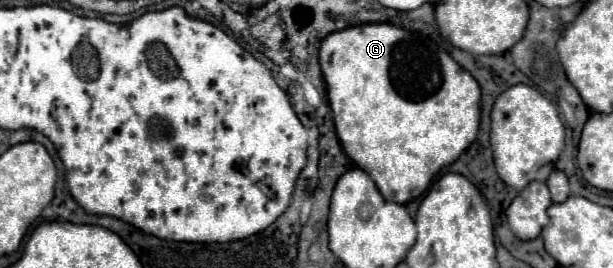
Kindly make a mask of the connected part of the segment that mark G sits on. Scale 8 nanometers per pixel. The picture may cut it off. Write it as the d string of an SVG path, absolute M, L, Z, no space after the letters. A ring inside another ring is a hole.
M358 24L352 28L344 28L340 32L332 32L332 36L324 38L324 44L320 46L320 66L322 66L322 74L324 74L324 82L326 82L326 90L328 90L328 104L334 116L334 124L336 124L336 134L340 138L342 148L346 150L346 154L358 164L358 168L362 168L364 172L368 172L368 176L376 182L380 194L396 204L406 204L418 196L422 196L432 178L448 164L452 164L454 160L458 160L458 156L472 144L472 140L478 134L478 122L480 122L480 86L476 82L476 78L464 70L440 44L436 44L432 38L422 36L418 32L410 32L404 28L398 28L394 24Z

